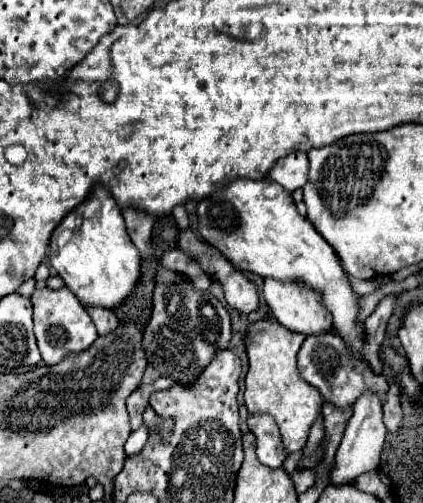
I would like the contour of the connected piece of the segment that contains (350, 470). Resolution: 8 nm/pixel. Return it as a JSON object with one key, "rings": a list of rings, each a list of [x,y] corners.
{"rings":[[[367,390],[355,402],[353,416],[347,424],[343,442],[337,450],[337,466],[333,468],[331,484],[345,484],[345,482],[351,482],[353,478],[369,472],[369,470],[375,470],[379,466],[379,454],[381,454],[385,434],[387,434],[387,430],[385,430],[383,418],[381,418],[381,398],[375,392]]]}

